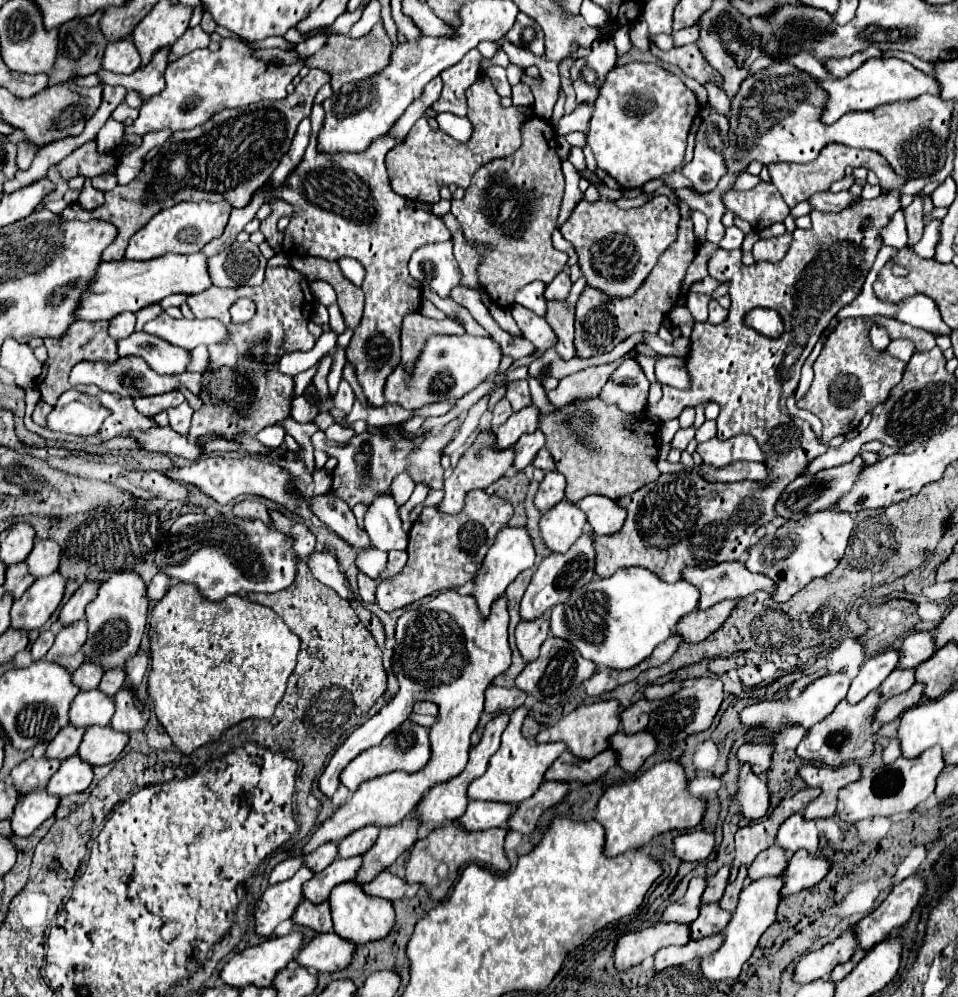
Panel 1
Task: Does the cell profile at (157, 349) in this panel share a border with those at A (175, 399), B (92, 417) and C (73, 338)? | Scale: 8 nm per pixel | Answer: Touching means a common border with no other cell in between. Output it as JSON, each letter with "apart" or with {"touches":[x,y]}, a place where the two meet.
{"A":"apart","B":"apart","C":{"touches":[117,349]}}

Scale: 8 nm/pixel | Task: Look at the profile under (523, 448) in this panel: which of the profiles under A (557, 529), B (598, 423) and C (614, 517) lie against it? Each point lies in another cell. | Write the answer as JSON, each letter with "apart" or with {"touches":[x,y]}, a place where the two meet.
{"A":"apart","B":{"touches":[544,435]},"C":"apart"}

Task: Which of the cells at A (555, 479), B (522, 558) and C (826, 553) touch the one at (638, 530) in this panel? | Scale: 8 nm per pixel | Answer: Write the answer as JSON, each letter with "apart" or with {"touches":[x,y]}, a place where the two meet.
{"A":"apart","B":"apart","C":{"touches":[749,551]}}

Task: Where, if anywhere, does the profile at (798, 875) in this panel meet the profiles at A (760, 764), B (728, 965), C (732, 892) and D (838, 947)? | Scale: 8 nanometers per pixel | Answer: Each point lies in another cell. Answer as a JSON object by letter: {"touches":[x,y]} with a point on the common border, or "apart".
{"A":"apart","B":{"touches":[781,887]},"C":"apart","D":"apart"}

